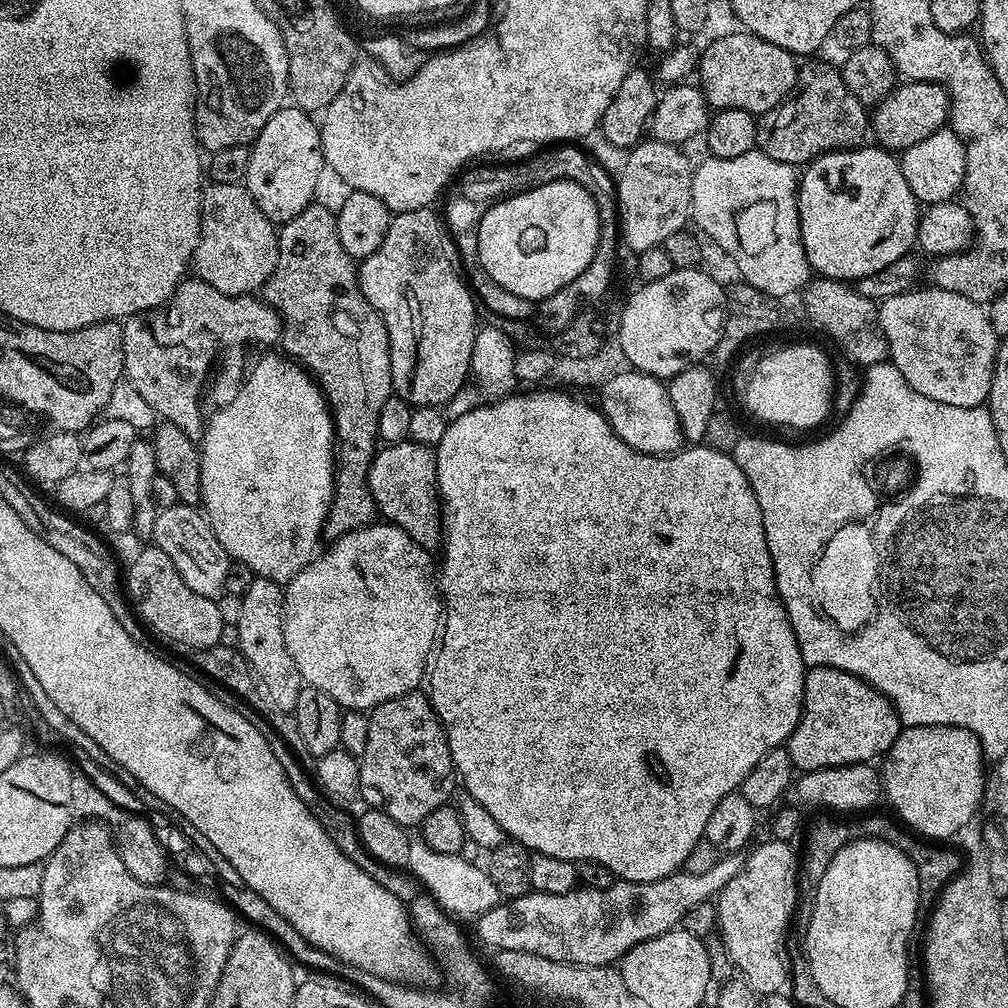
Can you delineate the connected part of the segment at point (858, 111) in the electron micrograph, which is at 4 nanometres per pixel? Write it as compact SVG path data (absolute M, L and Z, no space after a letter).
M808 64L796 74L796 87L791 96L782 101L777 108L763 113L756 122L756 148L767 153L778 162L793 166L807 166L816 156L824 152L834 152L846 148L859 148L870 136L870 112L860 99L855 96L840 77L840 68L831 68L828 64Z

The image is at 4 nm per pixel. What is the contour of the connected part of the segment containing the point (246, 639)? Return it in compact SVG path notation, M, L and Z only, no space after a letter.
M253 579L250 590L239 601L240 617L236 620L238 647L249 663L256 660L254 669L260 668L260 676L268 680L268 692L276 696L276 704L295 713L302 681L294 658L290 658L284 641L284 588L272 580Z

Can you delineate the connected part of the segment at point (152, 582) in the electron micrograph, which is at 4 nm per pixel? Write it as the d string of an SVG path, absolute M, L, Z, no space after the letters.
M149 546L133 558L132 565L126 568L126 595L137 617L143 623L145 620L162 639L191 650L215 648L221 643L220 635L224 632L221 605L202 594L194 594L161 548Z

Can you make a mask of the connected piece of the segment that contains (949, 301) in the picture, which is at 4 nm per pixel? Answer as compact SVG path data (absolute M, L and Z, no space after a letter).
M935 286L928 288L915 288L900 295L881 301L877 311L877 320L883 328L888 340L889 359L895 368L902 374L903 378L912 389L923 397L930 398L932 401L942 402L944 405L962 406L963 408L981 407L989 396L990 386L992 385L993 366L996 364L997 350L999 348L1000 337L990 324L989 316L985 307L975 303L972 299L965 298L953 291L944 291Z

